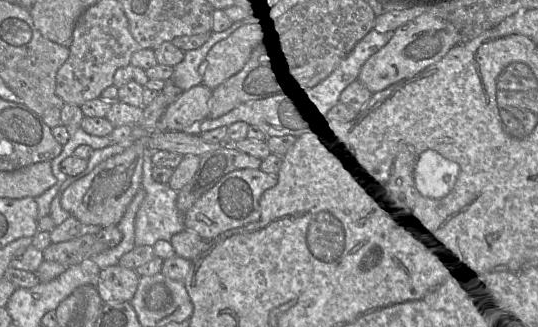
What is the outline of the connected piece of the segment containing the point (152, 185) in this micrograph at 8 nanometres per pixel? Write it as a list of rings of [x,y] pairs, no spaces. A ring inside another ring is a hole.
[[[146,153],[143,162],[142,188],[146,196],[135,218],[136,246],[153,247],[158,240],[170,241],[172,236],[185,229],[184,215],[176,205],[178,191],[153,179],[154,165],[150,155]]]

